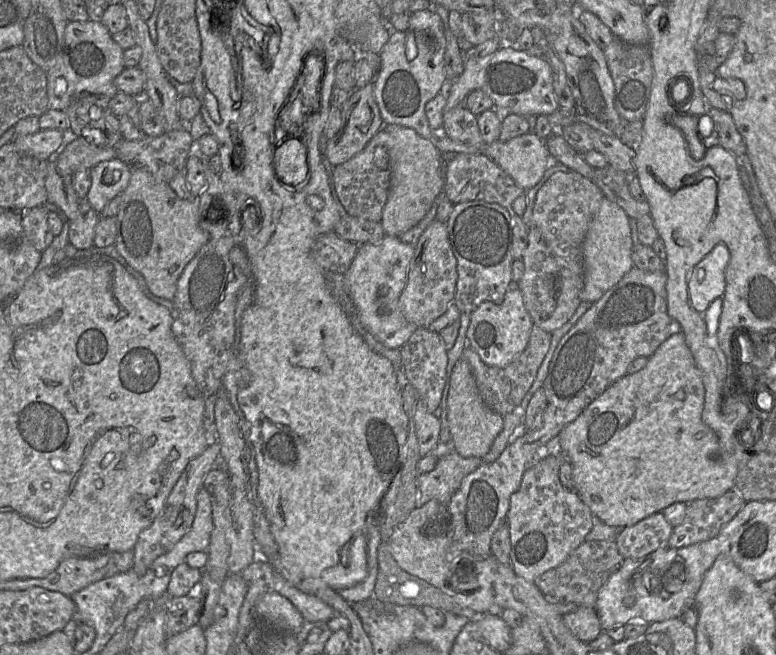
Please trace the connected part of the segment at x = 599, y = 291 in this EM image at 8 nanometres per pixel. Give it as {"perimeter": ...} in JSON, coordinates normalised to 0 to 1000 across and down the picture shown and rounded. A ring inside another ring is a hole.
{"perimeter":[[[778,301],[750,374],[754,423],[750,461],[769,461],[814,411],[816,366],[811,333],[799,315]]]}

